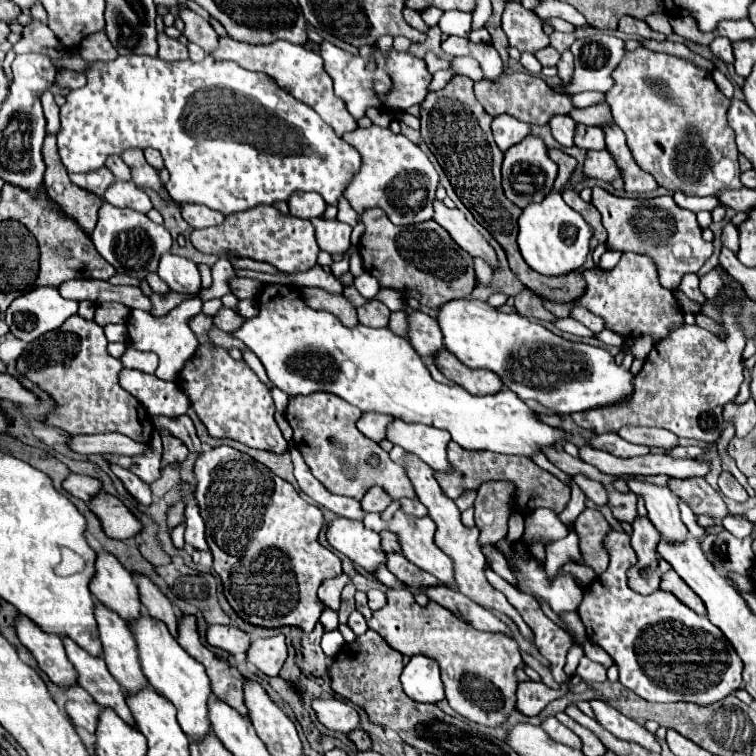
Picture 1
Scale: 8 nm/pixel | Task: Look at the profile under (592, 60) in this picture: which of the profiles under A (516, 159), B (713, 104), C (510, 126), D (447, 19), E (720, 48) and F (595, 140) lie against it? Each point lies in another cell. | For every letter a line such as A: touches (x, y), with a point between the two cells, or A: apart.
A: apart
B: touches (612, 72)
C: apart
D: apart
E: apart
F: apart

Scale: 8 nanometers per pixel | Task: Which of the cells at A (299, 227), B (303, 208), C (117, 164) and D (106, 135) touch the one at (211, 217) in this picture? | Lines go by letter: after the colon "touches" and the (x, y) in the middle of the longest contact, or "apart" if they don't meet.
A: touches (210, 226)
B: apart
C: apart
D: touches (205, 206)

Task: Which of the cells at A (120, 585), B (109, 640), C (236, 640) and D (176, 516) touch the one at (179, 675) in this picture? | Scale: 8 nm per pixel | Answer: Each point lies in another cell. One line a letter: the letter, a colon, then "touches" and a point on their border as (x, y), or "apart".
A: touches (136, 619)
B: touches (138, 655)
C: apart
D: apart

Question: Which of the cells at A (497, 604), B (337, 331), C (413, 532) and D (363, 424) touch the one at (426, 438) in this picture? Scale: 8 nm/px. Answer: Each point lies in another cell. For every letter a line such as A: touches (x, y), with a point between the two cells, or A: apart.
A: touches (421, 460)
B: touches (425, 424)
C: apart
D: touches (387, 427)

